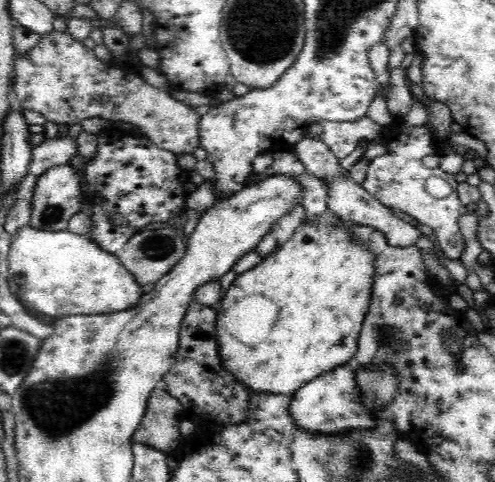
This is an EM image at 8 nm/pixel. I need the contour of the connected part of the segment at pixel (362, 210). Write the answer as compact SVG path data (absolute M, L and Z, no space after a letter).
M308 138L302 142L301 157L307 169L317 179L322 179L328 187L328 210L335 213L341 221L353 222L365 226L375 227L381 231L392 246L410 247L416 245L422 236L416 226L399 219L394 210L385 207L378 198L374 198L366 188L357 184L345 170L341 168L340 159L333 155L333 152L320 140L320 138Z

